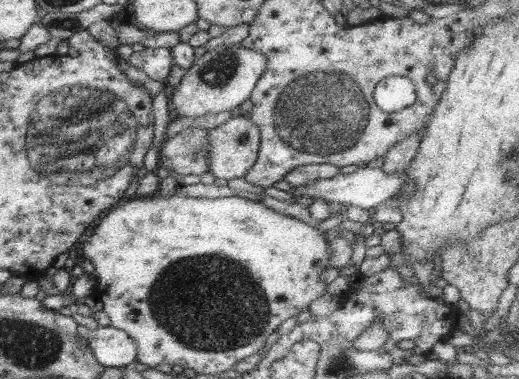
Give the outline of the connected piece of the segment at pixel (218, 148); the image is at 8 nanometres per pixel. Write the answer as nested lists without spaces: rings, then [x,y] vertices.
[[[244,116],[231,117],[225,123],[208,131],[208,148],[206,159],[209,160],[209,173],[218,182],[227,182],[243,178],[256,163],[260,148],[260,129],[251,118]]]

